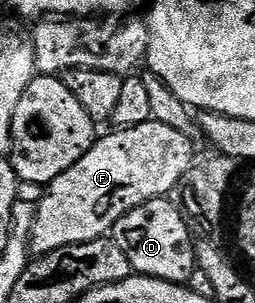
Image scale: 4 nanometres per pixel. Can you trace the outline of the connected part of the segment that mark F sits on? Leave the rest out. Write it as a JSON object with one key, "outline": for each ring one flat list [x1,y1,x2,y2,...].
{"outline":[[155,119,132,128,119,128,108,136,100,135,91,149,81,157,65,174,61,174,52,184,46,185,43,201,38,201,35,221,31,231,31,250,36,257,49,254,61,246,77,246,81,242,102,240,110,233,120,218,129,214,137,206,150,200,170,197,178,189,185,170,189,170,193,155,193,142,175,130]]}

